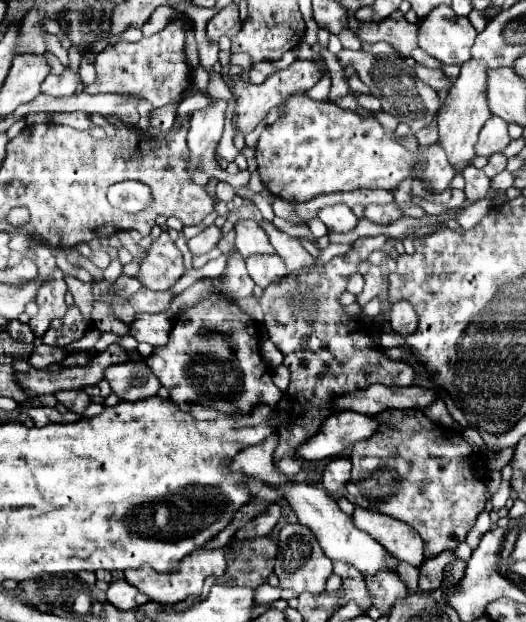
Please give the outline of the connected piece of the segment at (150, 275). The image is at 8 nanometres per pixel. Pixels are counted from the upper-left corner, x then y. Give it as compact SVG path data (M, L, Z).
M168 233L148 249L148 257L140 263L140 283L154 291L168 291L184 275L184 259Z

